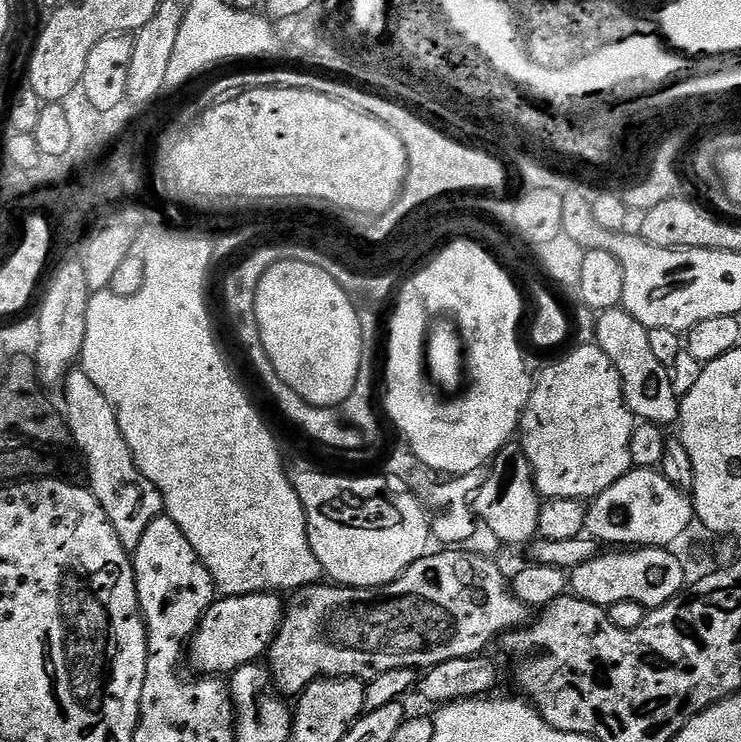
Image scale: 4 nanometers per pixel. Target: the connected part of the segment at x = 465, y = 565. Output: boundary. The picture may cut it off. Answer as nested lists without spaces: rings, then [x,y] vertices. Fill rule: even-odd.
[[[440,550],[435,554],[422,557],[414,562],[394,582],[383,584],[380,588],[345,588],[331,582],[311,584],[305,588],[298,588],[291,593],[284,610],[284,620],[280,623],[280,632],[274,638],[274,642],[268,647],[266,664],[272,673],[272,679],[279,691],[284,694],[293,692],[299,694],[306,686],[310,686],[316,680],[325,678],[351,678],[372,680],[378,674],[386,674],[386,670],[398,670],[399,668],[414,668],[427,670],[442,662],[450,662],[454,658],[466,658],[467,656],[479,656],[485,651],[487,644],[492,644],[501,639],[505,634],[523,628],[529,623],[530,609],[512,593],[509,577],[504,577],[504,572],[492,560],[479,556],[476,552],[464,552],[468,550]]]

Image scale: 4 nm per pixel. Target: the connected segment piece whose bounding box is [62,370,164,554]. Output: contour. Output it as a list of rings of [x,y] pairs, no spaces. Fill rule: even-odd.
[[[82,370],[68,373],[62,385],[64,392],[63,415],[68,422],[72,435],[72,444],[84,455],[84,464],[88,467],[87,487],[94,494],[98,506],[106,514],[110,526],[114,526],[114,534],[118,534],[118,542],[129,554],[135,552],[138,542],[142,542],[142,534],[154,518],[164,512],[164,499],[159,490],[138,470],[134,462],[134,454],[130,454],[130,446],[126,446],[126,438],[122,434],[122,426],[118,422],[118,414],[114,406],[90,382],[88,375]]]

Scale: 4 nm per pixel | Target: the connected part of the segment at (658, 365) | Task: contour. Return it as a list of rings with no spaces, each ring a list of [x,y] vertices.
[[[611,308],[599,313],[596,319],[596,337],[594,343],[601,348],[614,362],[618,374],[622,378],[622,390],[624,401],[637,421],[646,424],[658,424],[661,426],[675,425],[680,419],[680,401],[674,386],[672,385],[672,373],[652,353],[648,329],[642,326],[632,315],[624,309]]]

